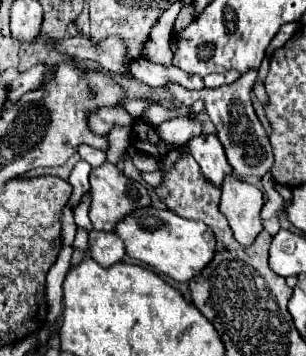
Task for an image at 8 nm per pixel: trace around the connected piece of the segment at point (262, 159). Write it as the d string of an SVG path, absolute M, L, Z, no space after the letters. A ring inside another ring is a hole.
M252 68L246 74L242 74L240 80L236 80L234 84L228 84L224 88L210 88L210 90L204 88L204 90L190 91L178 84L166 86L172 92L173 98L178 100L180 104L190 106L190 102L198 100L198 98L202 98L206 102L206 112L210 114L210 118L218 130L218 140L222 142L222 146L226 146L228 160L230 160L234 174L238 178L244 178L244 176L262 178L274 164L270 140L268 140L268 136L266 136L266 132L264 132L264 128L262 128L262 124L260 124L260 120L252 108L252 102L250 102L252 84L256 78L258 78L258 70Z

